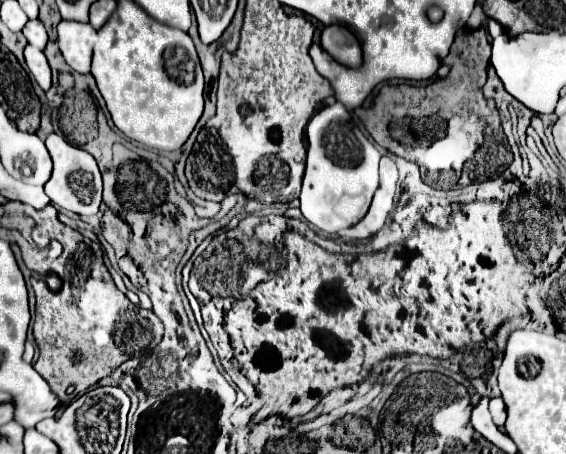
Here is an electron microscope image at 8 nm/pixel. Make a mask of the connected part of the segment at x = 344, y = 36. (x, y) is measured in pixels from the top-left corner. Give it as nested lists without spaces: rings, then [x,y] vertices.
[[[327,25],[321,31],[321,45],[347,67],[357,67],[361,63],[361,45],[357,37],[343,25]]]

